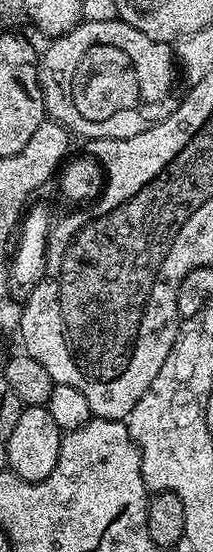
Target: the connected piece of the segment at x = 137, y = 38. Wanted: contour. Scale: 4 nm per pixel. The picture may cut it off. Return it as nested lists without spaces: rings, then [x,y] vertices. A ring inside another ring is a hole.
[[[120,18],[110,21],[81,21],[76,24],[76,28],[59,35],[51,40],[52,43],[45,51],[42,51],[42,58],[38,63],[38,74],[40,85],[44,88],[44,110],[55,122],[61,123],[63,127],[70,129],[73,136],[85,135],[85,140],[94,139],[129,139],[146,129],[150,129],[154,124],[161,123],[164,119],[169,119],[176,112],[178,106],[178,95],[172,92],[172,78],[178,75],[177,68],[174,66],[174,51],[168,43],[159,43],[146,33],[134,29],[128,23],[124,23]]]

